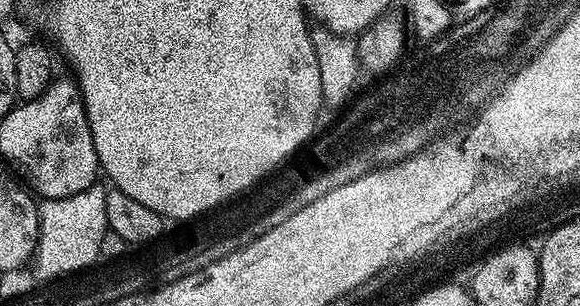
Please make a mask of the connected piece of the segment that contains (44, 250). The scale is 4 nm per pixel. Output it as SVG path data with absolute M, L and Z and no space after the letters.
M95 184L62 199L45 199L38 208L38 247L32 267L38 278L62 278L90 266L100 258L100 240L107 232L108 212L104 212L107 187Z

